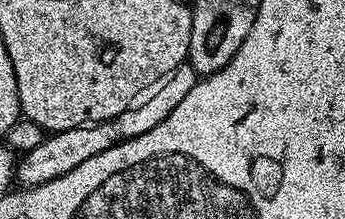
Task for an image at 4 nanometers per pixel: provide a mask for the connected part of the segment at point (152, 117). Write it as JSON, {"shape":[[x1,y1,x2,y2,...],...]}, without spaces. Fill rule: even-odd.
{"shape":[[188,64,180,66,178,70,171,71,168,78,164,79,148,97,130,106,127,112,119,112,119,116,106,122,95,122,91,126,67,128,50,133,42,142,35,144,35,148,26,150,20,155,16,181,25,188,42,186,47,184,47,180,55,180,71,172,71,168,79,168,83,160,91,160,91,156,107,152,107,148,115,144,126,142,135,136,143,136,143,132,151,132,155,124,163,124,163,120,171,116,174,108,179,108,183,96,187,96,187,92,191,92,191,88,195,88,198,81,199,76,193,71,192,66]]}

